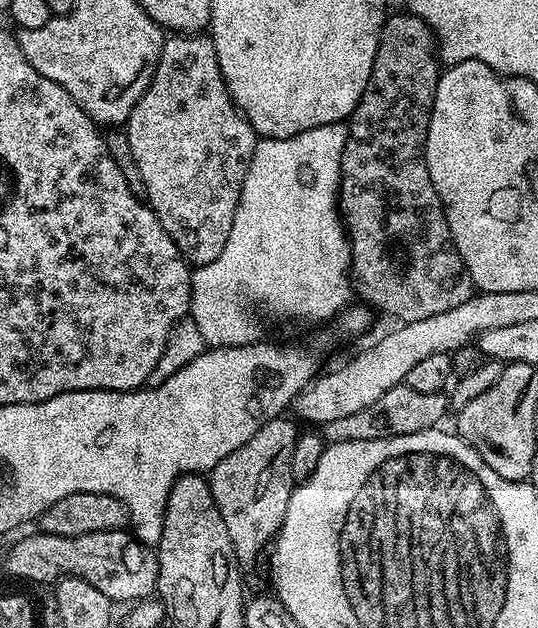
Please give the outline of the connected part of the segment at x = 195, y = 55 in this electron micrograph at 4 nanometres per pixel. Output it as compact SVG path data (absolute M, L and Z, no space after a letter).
M171 35L164 40L161 59L157 63L153 79L149 83L145 95L141 95L141 99L137 99L137 107L133 107L133 111L129 115L125 132L129 139L129 147L133 151L133 159L137 159L137 171L141 175L146 204L150 205L151 210L157 215L157 219L163 230L169 235L169 239L173 239L173 243L177 243L181 255L192 266L198 267L205 263L213 263L213 259L217 259L217 255L221 255L221 250L225 248L225 239L229 239L229 227L233 227L233 215L237 211L241 187L245 183L249 163L253 159L257 134L255 128L247 122L247 118L235 106L235 100L231 98L225 87L225 79L221 75L221 67L217 59L217 47L210 35Z

